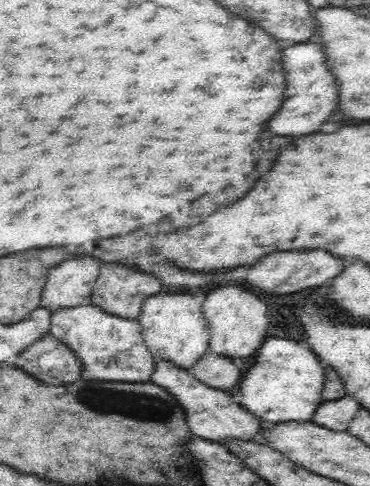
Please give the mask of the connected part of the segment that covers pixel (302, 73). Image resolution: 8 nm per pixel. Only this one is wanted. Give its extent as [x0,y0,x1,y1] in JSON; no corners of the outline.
[268,41,338,135]

